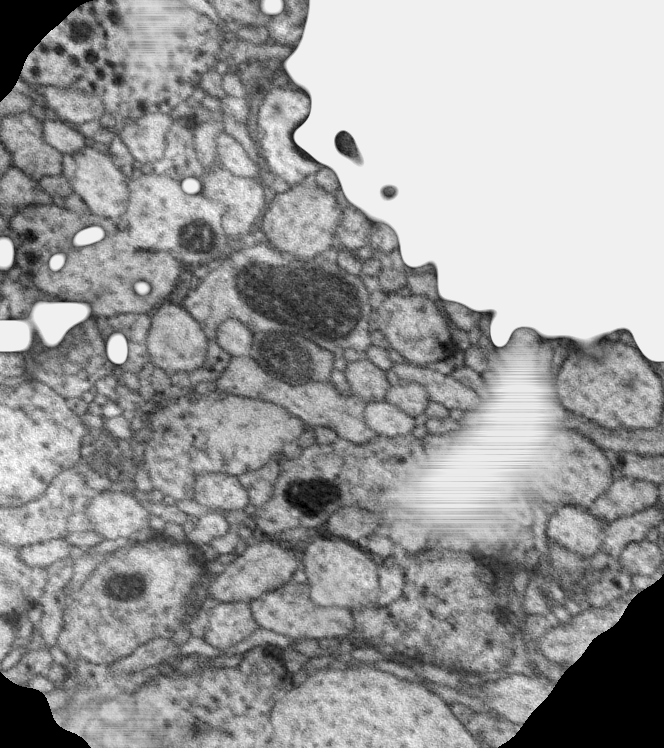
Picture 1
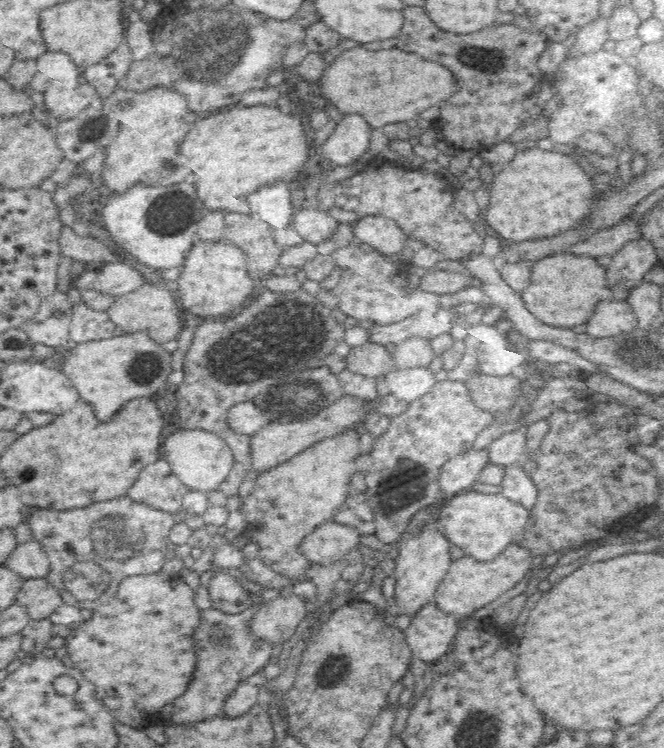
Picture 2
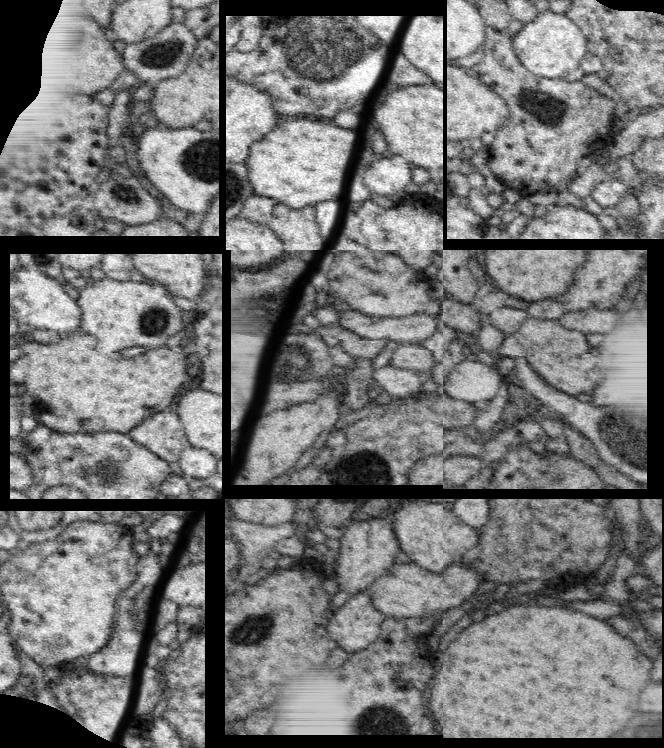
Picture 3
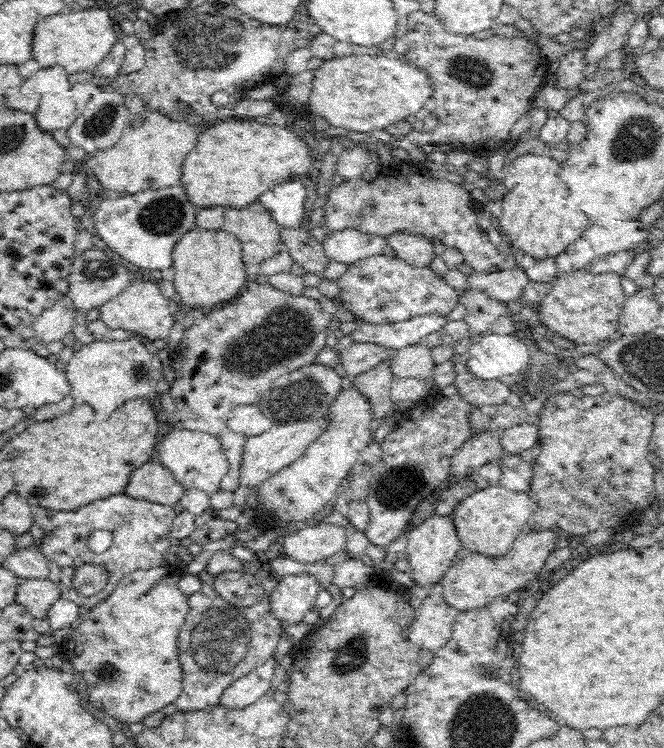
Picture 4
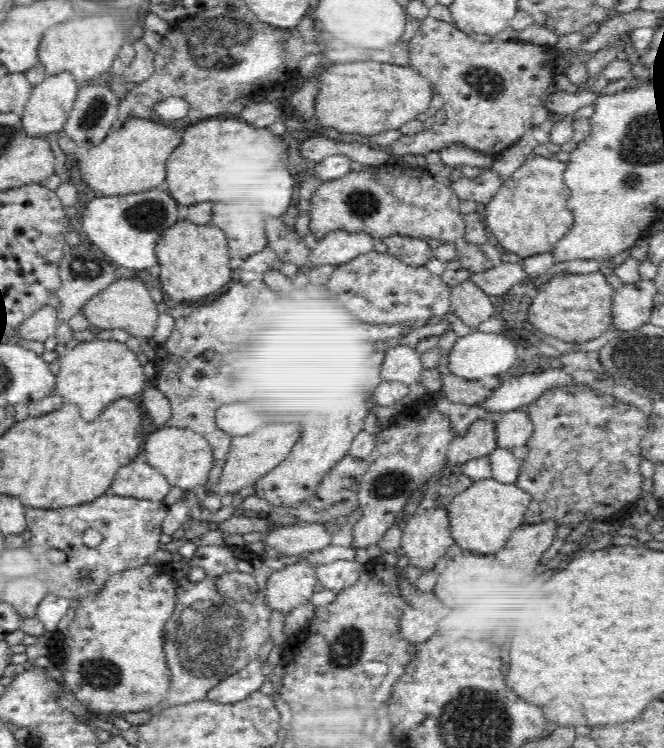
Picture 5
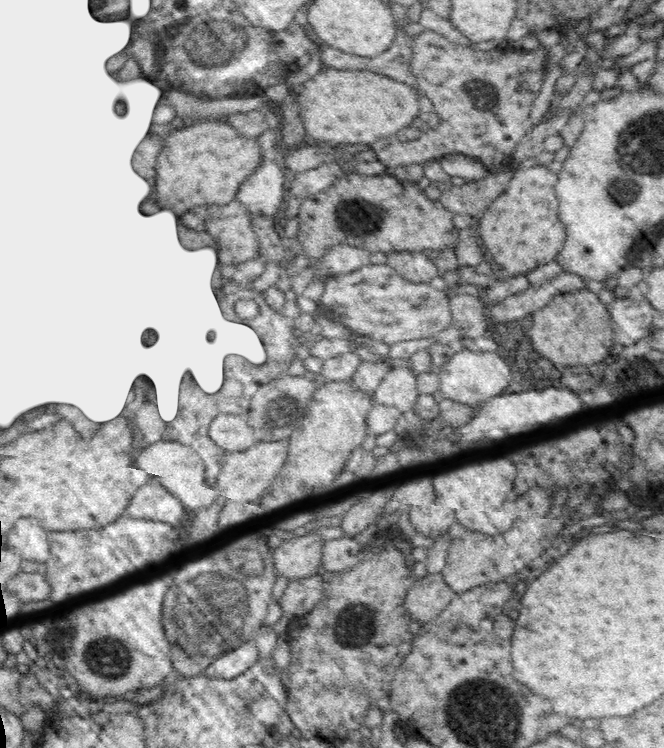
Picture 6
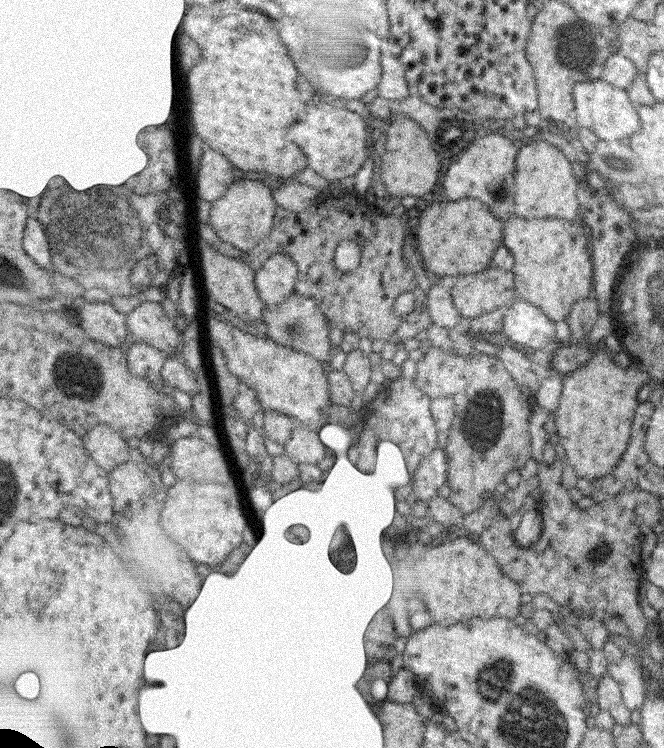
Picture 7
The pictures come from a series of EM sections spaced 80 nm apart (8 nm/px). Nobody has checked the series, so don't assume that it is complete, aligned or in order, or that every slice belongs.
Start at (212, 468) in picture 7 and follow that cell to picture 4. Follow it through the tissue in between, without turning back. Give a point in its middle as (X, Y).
(433, 545)

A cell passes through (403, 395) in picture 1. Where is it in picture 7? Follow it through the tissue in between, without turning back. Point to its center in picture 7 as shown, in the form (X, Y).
(304, 446)

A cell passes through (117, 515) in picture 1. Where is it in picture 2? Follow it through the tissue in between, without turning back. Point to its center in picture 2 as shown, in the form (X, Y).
(275, 622)

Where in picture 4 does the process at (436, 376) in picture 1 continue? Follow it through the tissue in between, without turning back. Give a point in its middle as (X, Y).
(397, 336)

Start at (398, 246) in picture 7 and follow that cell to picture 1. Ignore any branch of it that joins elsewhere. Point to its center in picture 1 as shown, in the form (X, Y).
(262, 289)

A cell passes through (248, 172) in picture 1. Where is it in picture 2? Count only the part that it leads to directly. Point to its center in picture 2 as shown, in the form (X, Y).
(115, 278)

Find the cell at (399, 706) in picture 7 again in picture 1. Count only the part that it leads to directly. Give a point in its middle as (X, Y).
(643, 559)

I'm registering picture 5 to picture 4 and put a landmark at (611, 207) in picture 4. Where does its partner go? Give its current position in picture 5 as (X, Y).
(622, 209)

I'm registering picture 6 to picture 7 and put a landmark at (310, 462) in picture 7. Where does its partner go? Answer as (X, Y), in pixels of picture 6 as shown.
(413, 390)

